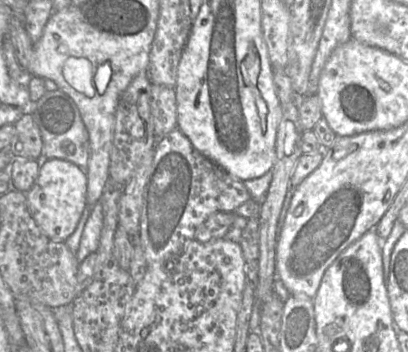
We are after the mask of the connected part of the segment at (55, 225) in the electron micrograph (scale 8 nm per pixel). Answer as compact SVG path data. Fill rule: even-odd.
M47 159L40 163L38 178L25 193L29 211L40 230L54 242L64 242L75 230L87 206L86 170L62 159Z

